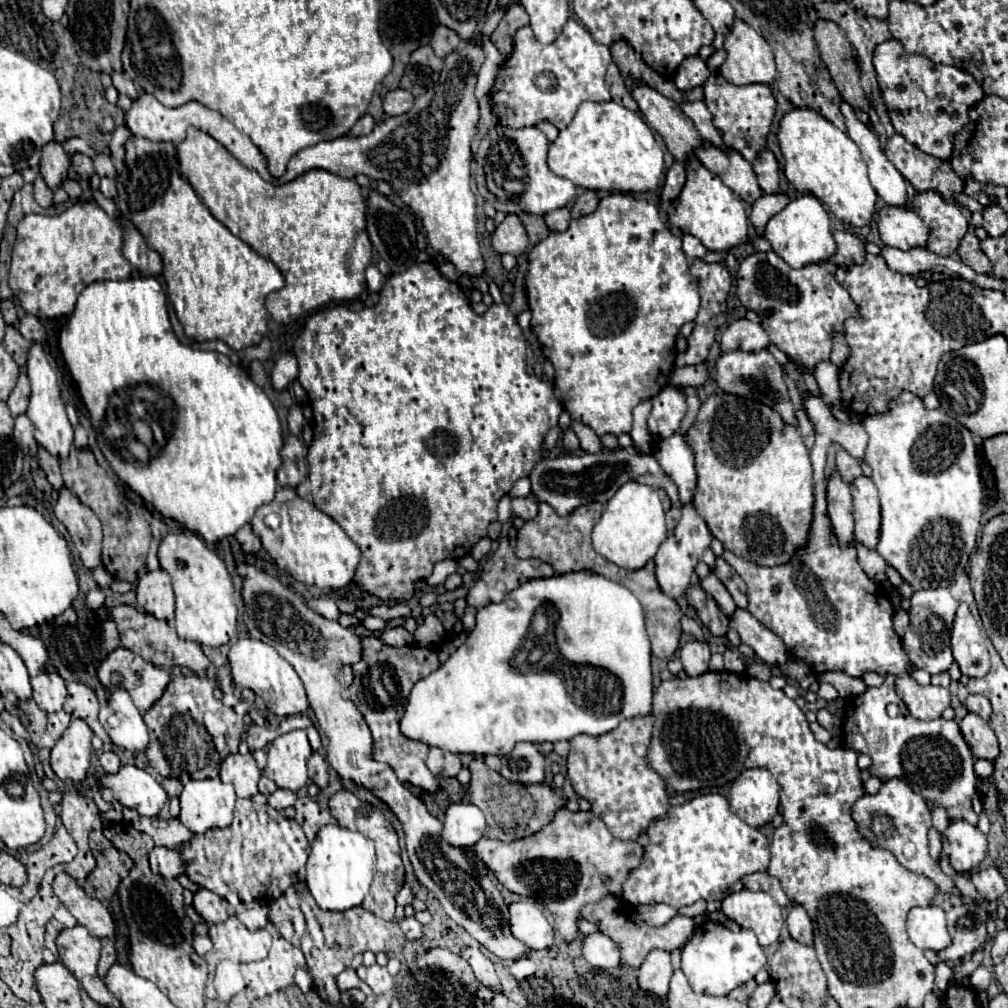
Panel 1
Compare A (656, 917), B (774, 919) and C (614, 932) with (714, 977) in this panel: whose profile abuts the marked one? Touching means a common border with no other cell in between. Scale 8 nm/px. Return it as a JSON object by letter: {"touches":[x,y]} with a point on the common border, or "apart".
{"A":"apart","B":{"touches":[749,929]},"C":{"touches":[690,937]}}

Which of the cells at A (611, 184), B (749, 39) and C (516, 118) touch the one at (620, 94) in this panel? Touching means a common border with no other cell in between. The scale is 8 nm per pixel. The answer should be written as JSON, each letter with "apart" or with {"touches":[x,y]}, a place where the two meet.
{"A":{"touches":[623,105]},"B":"apart","C":{"touches":[605,80]}}

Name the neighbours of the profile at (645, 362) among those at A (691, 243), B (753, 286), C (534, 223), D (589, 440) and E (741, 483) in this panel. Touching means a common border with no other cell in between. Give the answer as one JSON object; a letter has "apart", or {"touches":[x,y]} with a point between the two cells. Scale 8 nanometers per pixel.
{"A":{"touches":[683,249]},"B":"apart","C":{"touches":[541,240]},"D":{"touches":[588,426]},"E":"apart"}

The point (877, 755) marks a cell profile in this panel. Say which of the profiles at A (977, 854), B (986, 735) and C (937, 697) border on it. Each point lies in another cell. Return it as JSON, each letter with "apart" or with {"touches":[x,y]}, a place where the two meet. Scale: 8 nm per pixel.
{"A":{"touches":[964,820]},"B":{"touches":[966,741]},"C":{"touches":[907,708]}}

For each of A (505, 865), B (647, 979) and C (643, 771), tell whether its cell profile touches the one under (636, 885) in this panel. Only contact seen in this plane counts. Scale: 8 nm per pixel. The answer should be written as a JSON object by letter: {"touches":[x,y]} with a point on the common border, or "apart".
{"A":{"touches":[631,870]},"B":"apart","C":{"touches":[658,818]}}

